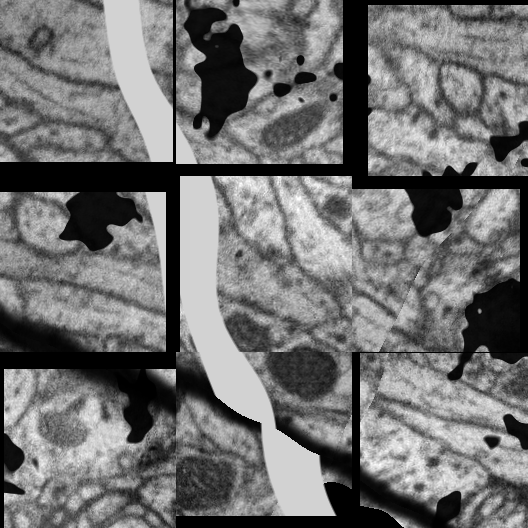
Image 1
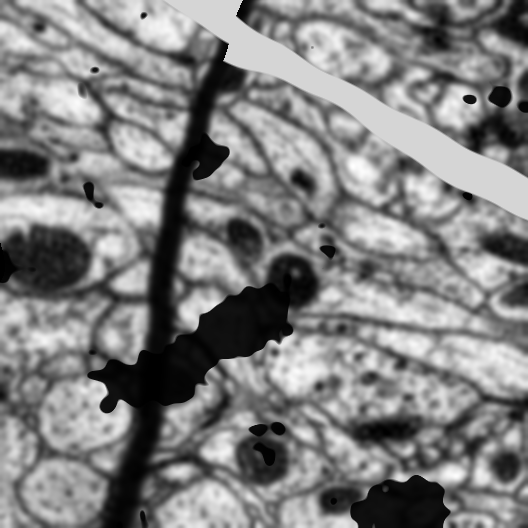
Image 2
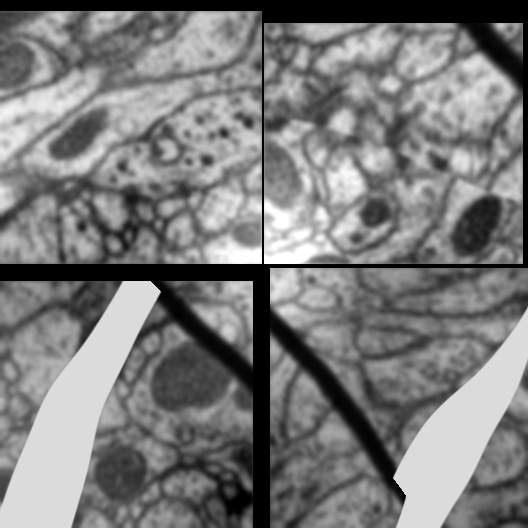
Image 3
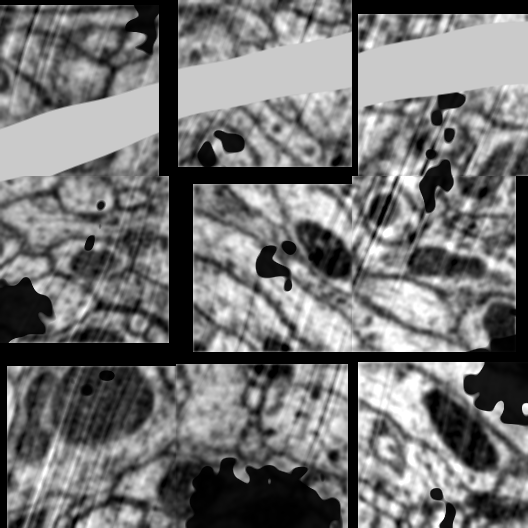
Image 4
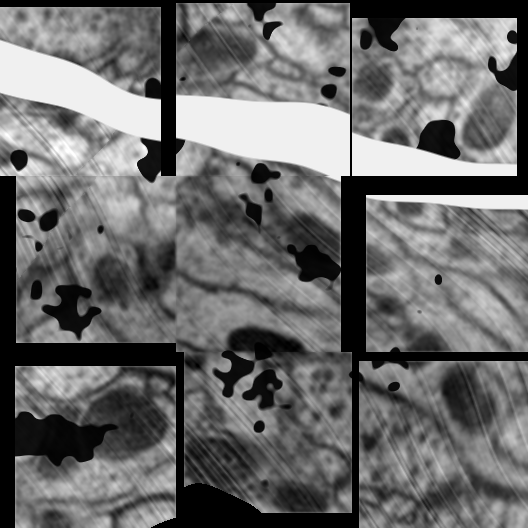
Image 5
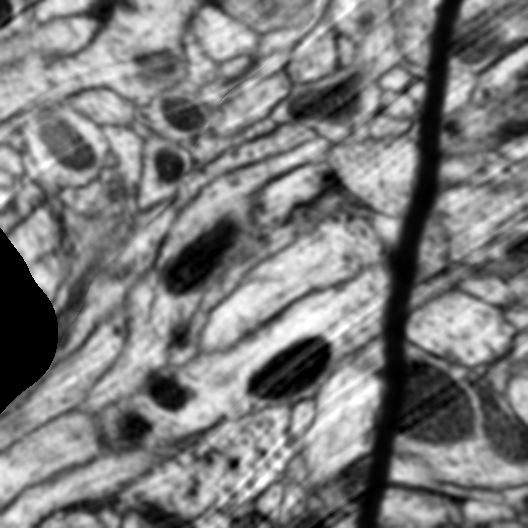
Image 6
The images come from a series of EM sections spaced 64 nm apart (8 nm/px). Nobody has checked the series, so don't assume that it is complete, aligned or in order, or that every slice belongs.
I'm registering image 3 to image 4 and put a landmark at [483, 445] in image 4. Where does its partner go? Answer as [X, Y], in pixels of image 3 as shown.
[65, 137]

